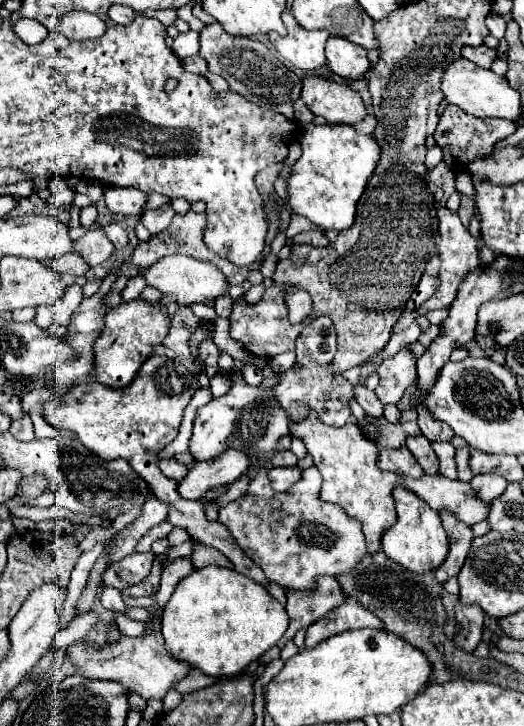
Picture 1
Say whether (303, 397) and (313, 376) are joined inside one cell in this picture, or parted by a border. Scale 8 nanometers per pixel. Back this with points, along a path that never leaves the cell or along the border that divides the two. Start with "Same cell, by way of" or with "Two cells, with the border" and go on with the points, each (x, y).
Same cell, by way of (307, 388)

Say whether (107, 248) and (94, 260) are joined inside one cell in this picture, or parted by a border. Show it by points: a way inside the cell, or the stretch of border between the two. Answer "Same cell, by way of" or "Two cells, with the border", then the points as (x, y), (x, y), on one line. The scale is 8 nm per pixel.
Same cell, by way of (101, 256)

